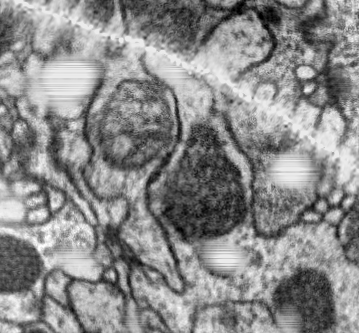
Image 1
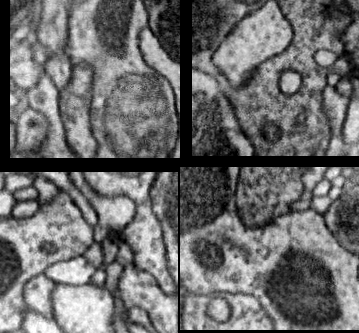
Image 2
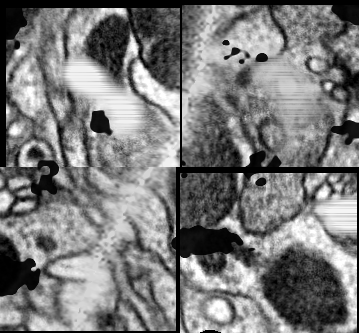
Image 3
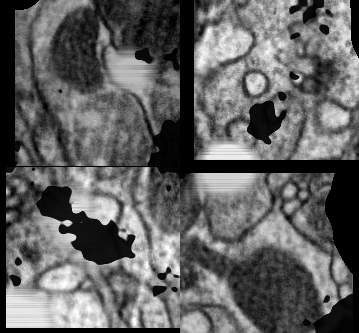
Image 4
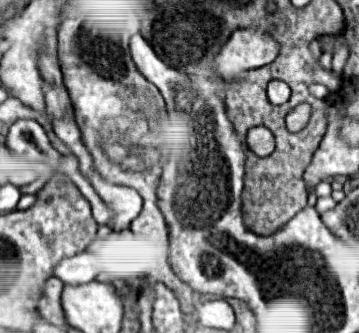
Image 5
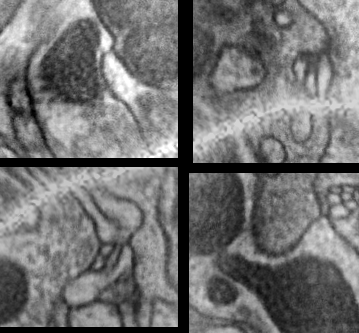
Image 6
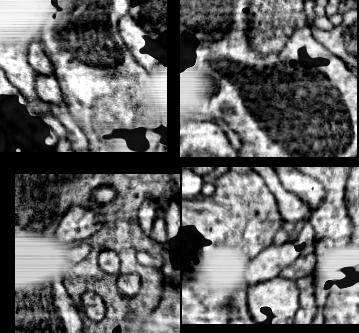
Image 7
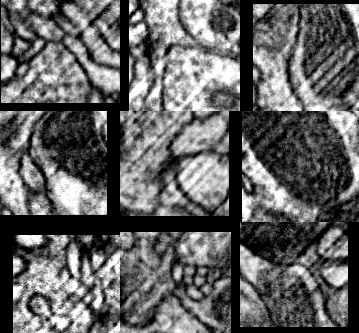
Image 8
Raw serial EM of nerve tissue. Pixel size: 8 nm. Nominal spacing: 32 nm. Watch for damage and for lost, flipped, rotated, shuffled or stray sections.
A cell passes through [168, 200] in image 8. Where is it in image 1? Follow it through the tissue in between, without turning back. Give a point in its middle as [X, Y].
[56, 284]

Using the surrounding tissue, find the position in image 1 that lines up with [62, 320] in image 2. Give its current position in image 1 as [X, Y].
[83, 316]

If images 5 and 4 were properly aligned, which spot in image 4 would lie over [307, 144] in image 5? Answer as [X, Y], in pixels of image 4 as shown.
[289, 133]

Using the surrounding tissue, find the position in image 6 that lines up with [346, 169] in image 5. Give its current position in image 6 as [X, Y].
[353, 180]

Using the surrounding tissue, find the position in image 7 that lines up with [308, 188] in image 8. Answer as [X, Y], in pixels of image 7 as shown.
[307, 146]

